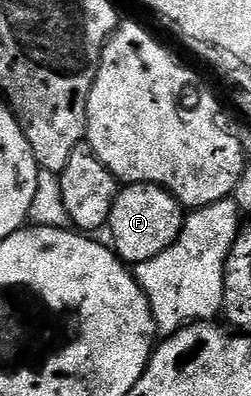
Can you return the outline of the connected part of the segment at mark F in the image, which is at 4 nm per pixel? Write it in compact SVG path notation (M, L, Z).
M127 184L119 191L112 206L108 233L114 239L112 247L119 260L133 266L148 262L148 258L156 258L156 254L164 254L182 233L183 223L182 205L165 188L157 188L154 184Z

